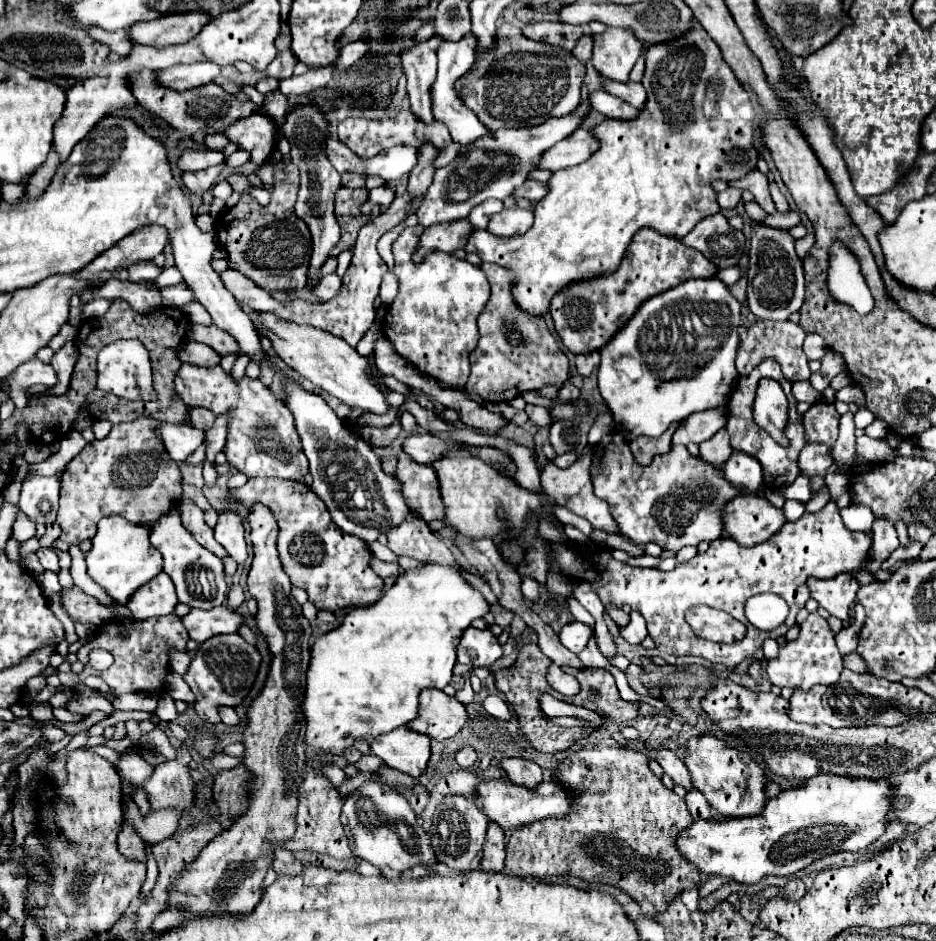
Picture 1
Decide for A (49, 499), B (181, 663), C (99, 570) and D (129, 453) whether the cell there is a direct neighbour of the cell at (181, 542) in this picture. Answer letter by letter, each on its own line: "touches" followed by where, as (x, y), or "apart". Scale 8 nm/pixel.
A: apart
B: apart
C: touches (155, 548)
D: touches (162, 512)

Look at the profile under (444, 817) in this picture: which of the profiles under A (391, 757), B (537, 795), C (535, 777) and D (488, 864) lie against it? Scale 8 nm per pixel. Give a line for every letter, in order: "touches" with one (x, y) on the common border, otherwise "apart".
A: apart
B: touches (483, 811)
C: apart
D: touches (482, 845)

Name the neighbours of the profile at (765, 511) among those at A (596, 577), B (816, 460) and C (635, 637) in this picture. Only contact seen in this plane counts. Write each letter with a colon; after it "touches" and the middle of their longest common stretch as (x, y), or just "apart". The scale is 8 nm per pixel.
A: touches (756, 543)
B: apart
C: apart

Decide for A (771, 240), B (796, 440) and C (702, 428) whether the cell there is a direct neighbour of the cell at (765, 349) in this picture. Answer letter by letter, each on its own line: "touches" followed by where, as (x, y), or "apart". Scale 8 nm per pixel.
A: touches (772, 320)
B: touches (775, 361)
C: apart

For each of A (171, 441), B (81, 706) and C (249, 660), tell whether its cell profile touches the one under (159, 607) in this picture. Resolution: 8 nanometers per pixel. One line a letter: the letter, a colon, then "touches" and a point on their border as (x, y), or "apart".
A: apart
B: apart
C: apart

